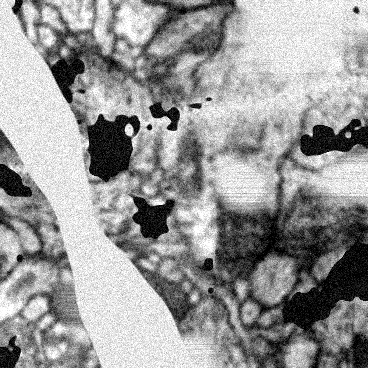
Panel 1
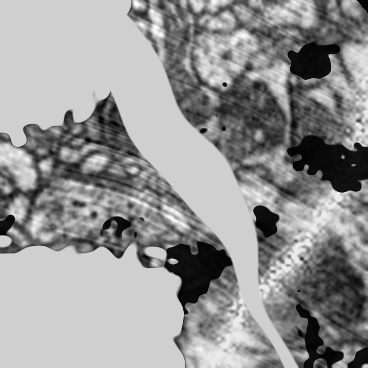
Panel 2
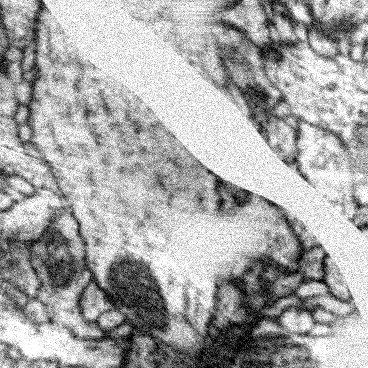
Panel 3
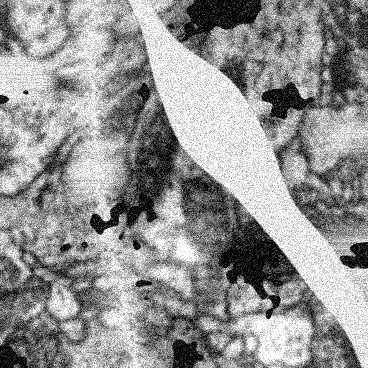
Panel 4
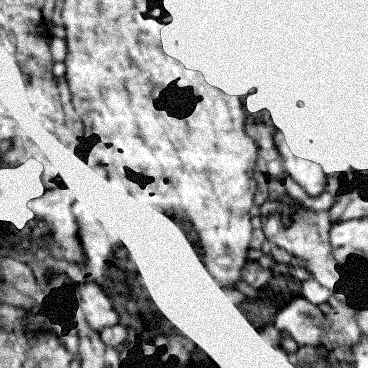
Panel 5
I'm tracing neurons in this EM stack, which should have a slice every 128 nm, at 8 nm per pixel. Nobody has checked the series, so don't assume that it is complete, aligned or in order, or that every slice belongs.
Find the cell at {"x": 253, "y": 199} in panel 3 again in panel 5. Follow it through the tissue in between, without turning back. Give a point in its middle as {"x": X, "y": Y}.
{"x": 308, "y": 236}

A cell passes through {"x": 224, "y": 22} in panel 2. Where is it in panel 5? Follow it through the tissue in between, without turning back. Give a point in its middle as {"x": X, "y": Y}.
{"x": 14, "y": 272}

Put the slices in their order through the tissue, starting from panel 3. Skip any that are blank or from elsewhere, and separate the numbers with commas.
3, 5, 1, 4, 2

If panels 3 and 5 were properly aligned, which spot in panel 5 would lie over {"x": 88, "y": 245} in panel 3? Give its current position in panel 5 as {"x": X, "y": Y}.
{"x": 83, "y": 249}

